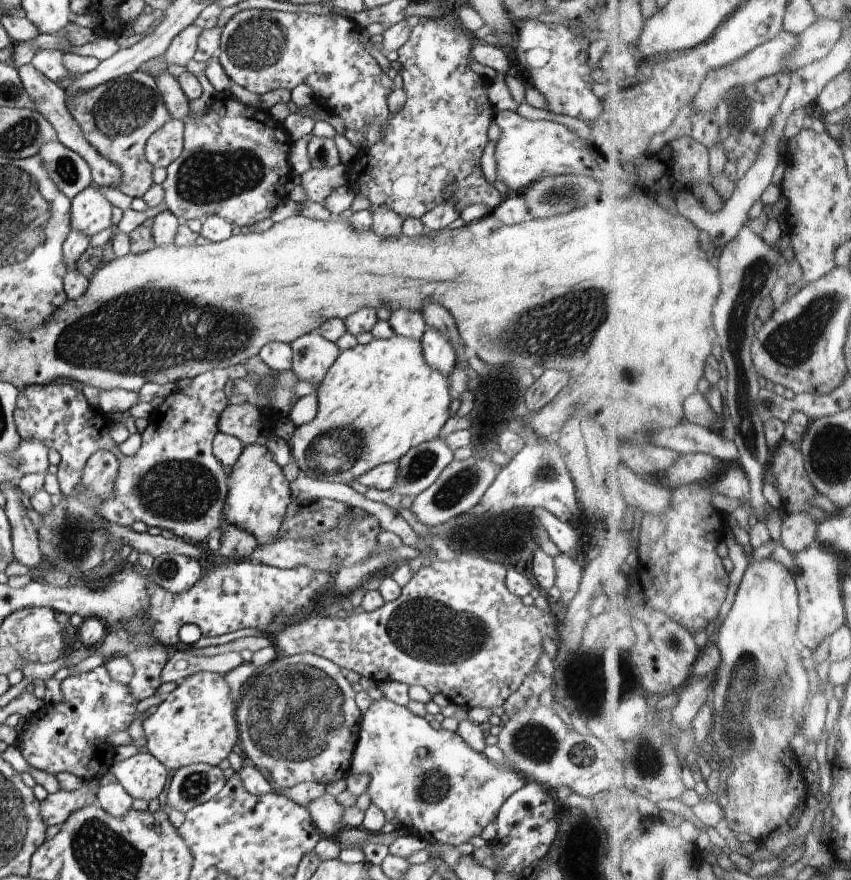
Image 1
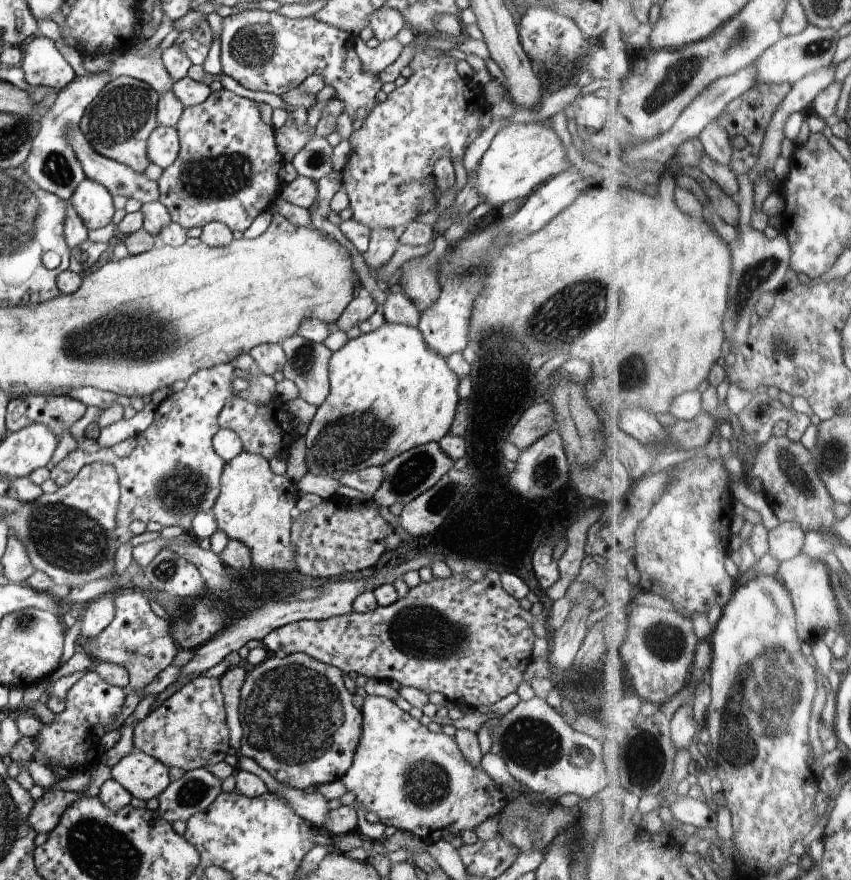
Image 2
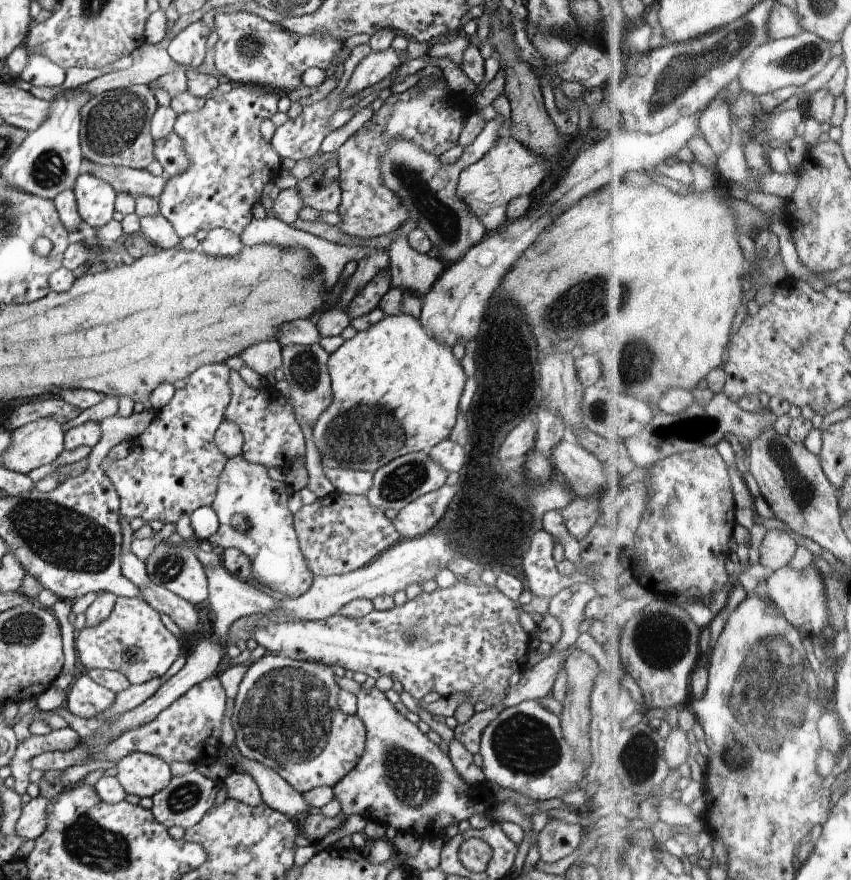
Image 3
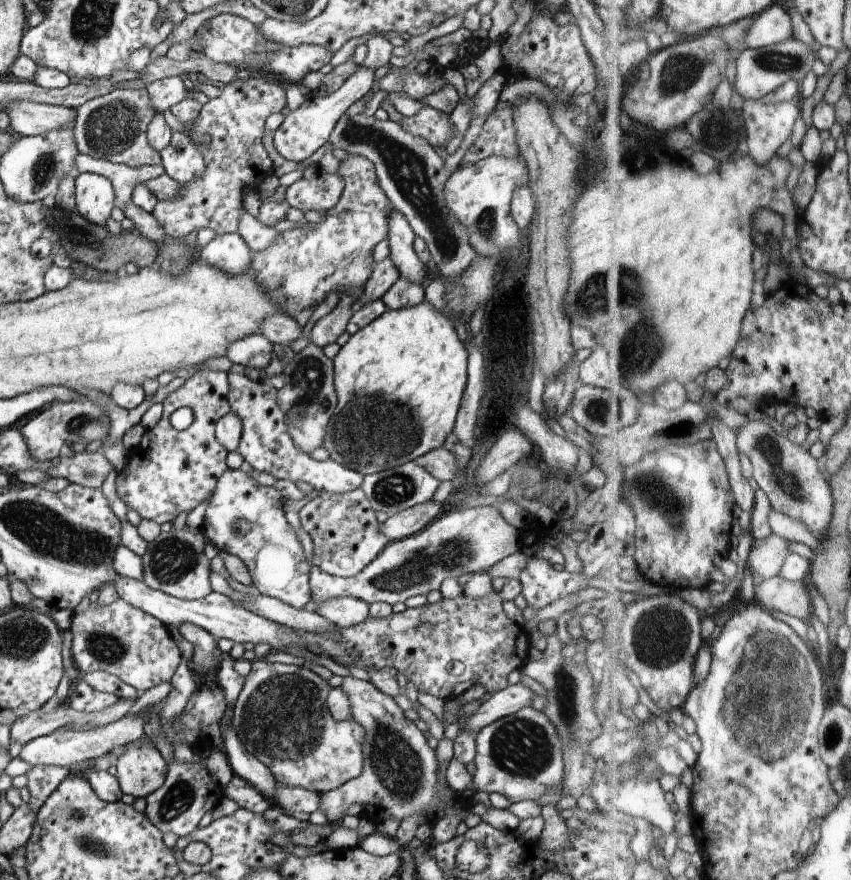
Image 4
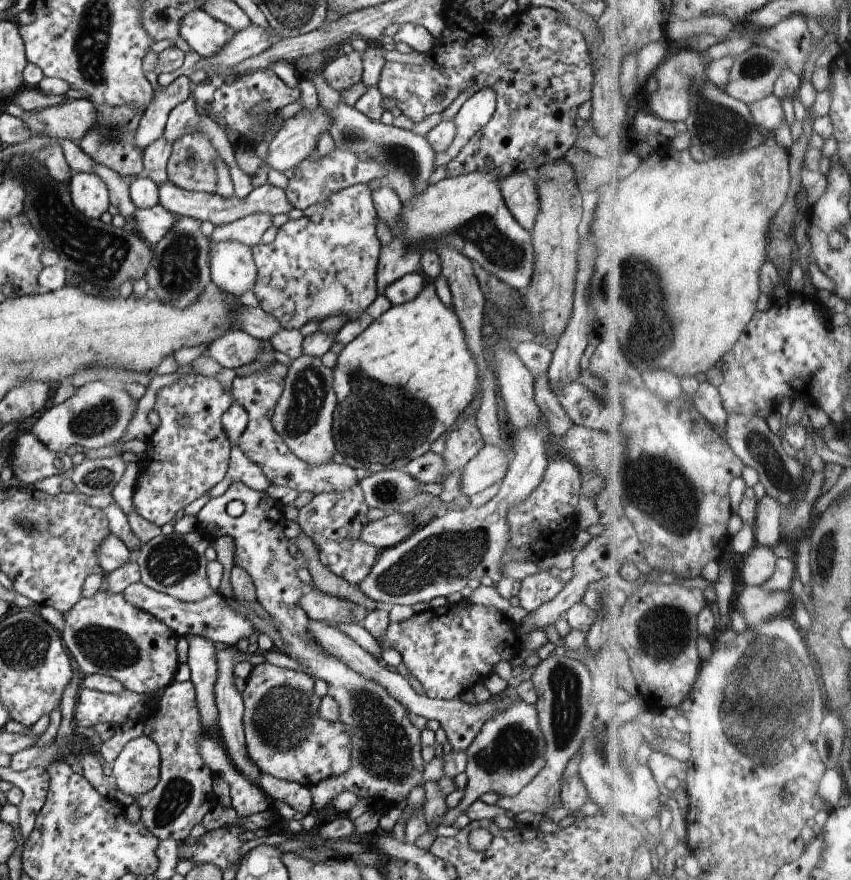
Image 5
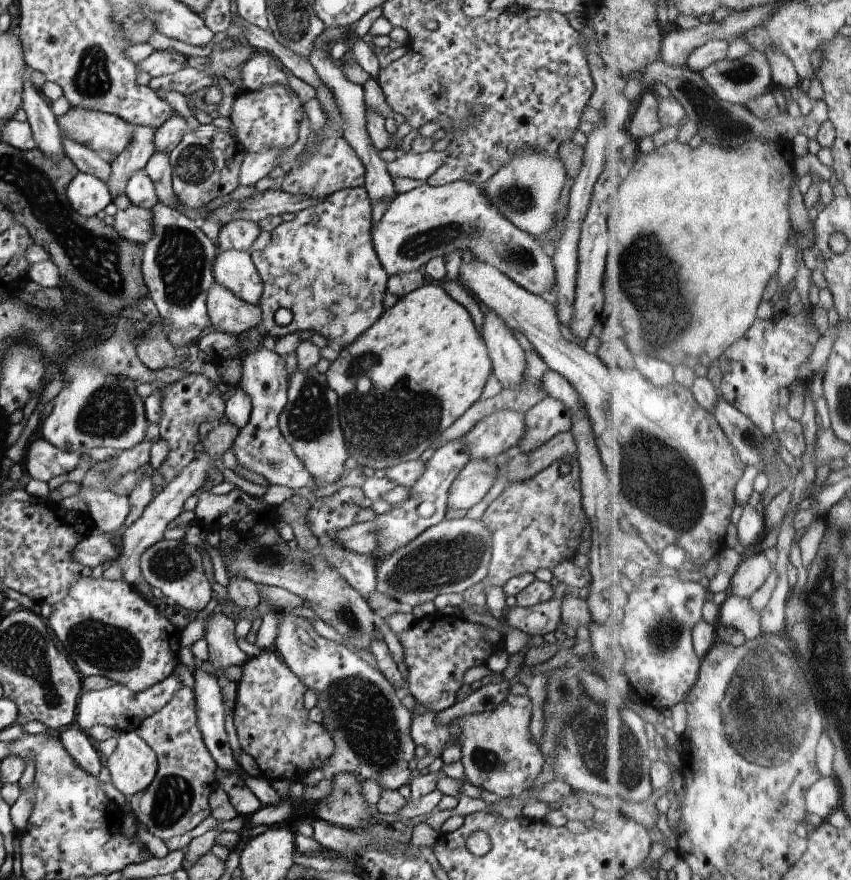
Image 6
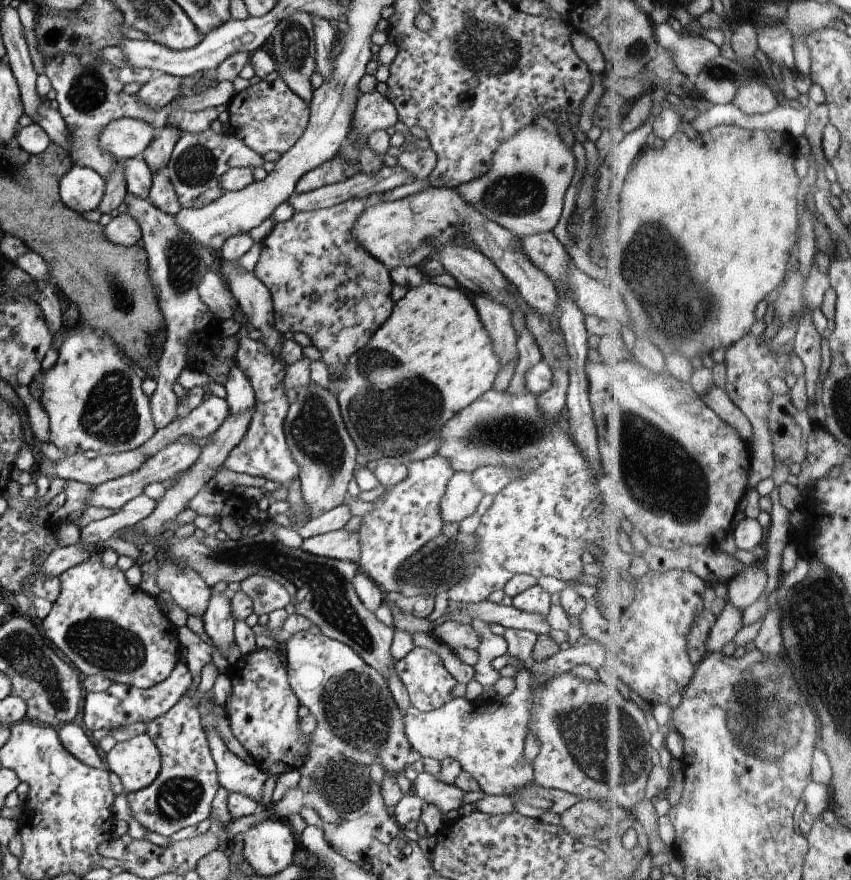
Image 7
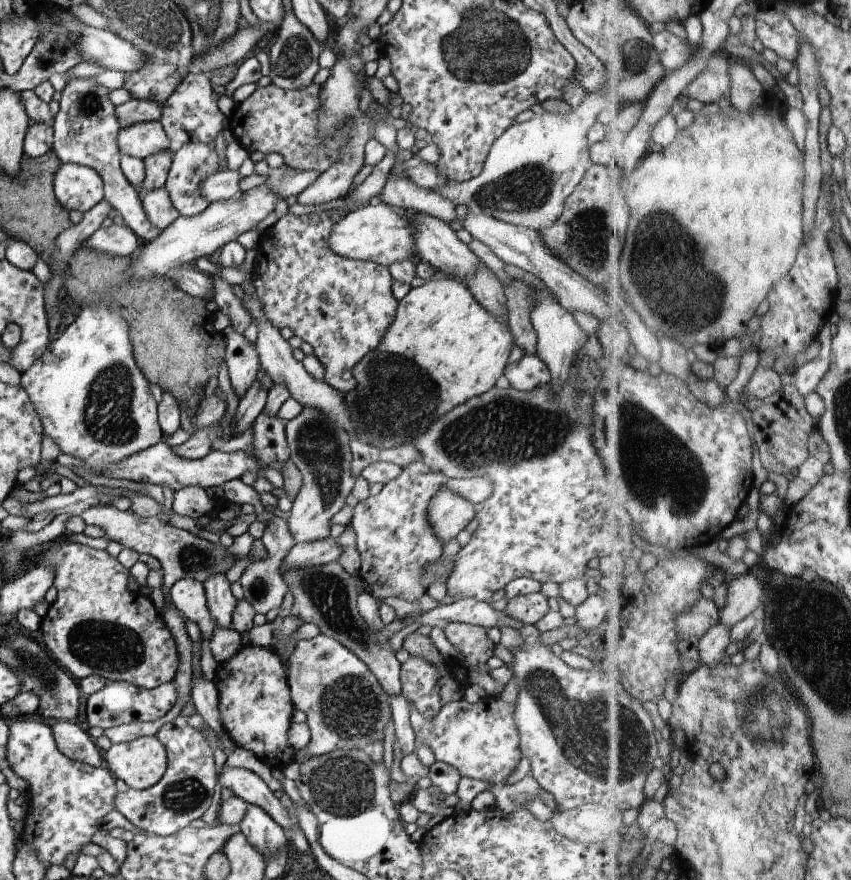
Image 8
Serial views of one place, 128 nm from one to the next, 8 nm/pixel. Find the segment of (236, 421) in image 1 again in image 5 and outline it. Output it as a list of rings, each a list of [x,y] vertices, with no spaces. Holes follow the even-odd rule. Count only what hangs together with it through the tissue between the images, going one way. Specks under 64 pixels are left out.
[[[275,361],[268,372],[257,372],[249,377],[236,376],[233,379],[231,395],[234,396],[234,402],[240,403],[246,409],[249,418],[246,430],[242,433],[238,446],[254,464],[258,464],[262,468],[271,484],[289,486],[299,493],[306,490],[306,492],[313,492],[315,495],[318,493],[340,492],[358,485],[359,480],[356,477],[356,470],[351,466],[346,463],[339,464],[332,461],[321,465],[307,463],[298,458],[288,448],[286,441],[276,432],[271,418],[282,394],[287,370],[288,368]]]

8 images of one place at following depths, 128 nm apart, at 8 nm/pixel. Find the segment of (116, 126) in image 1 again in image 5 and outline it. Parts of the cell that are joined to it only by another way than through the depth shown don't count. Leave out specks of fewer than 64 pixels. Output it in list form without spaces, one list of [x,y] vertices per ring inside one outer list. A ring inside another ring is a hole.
[[[134,103],[115,107],[96,104],[94,106],[96,114],[93,125],[82,138],[77,140],[76,144],[96,164],[107,166],[122,178],[128,178],[128,176],[134,178],[134,176],[144,173],[143,150],[135,145],[134,137],[145,110]]]

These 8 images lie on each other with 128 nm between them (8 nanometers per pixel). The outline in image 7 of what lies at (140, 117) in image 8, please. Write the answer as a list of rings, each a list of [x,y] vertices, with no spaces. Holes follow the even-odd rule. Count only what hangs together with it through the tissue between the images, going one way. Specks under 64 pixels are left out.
[[[163,73],[158,78],[144,83],[136,96],[152,110],[168,105],[172,99],[181,96],[183,78]]]

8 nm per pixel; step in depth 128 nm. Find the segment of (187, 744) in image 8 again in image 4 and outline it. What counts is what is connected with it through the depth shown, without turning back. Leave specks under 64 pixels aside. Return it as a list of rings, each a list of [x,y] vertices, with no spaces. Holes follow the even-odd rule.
[[[174,758],[172,764],[168,766],[164,784],[145,798],[147,802],[145,815],[163,834],[173,832],[179,837],[186,836],[198,827],[198,822],[208,810],[216,807],[222,797],[222,792],[214,784],[206,767],[199,761],[193,766],[190,764],[187,766]]]

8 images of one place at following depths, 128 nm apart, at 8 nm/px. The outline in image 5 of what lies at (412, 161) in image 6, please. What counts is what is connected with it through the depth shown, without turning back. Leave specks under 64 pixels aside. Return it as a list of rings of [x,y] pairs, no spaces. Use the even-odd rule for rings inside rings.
[[[492,87],[480,88],[464,102],[454,117],[457,126],[456,136],[446,152],[435,155],[435,168],[442,164],[447,165],[456,158],[470,138],[479,134],[481,128],[492,121],[496,107],[497,94]],[[335,147],[328,157],[321,157],[319,150],[314,149],[302,162],[295,166],[294,176],[289,178],[289,183],[285,188],[286,196],[293,208],[306,211],[312,205],[325,203],[330,195],[349,186],[367,183],[374,178],[383,179],[384,170],[375,160],[370,158],[359,160],[358,155],[347,148],[342,150]]]

